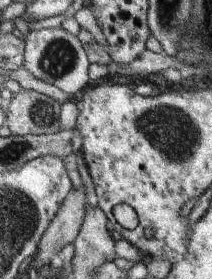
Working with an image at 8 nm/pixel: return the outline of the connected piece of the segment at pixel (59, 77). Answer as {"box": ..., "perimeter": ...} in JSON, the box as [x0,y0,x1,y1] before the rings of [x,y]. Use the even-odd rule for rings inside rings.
{"box":[22,27,90,99],"perimeter":[[[61,27],[32,31],[24,41],[24,61],[22,66],[29,70],[37,80],[57,86],[72,99],[89,82],[90,60],[80,40]]]}

